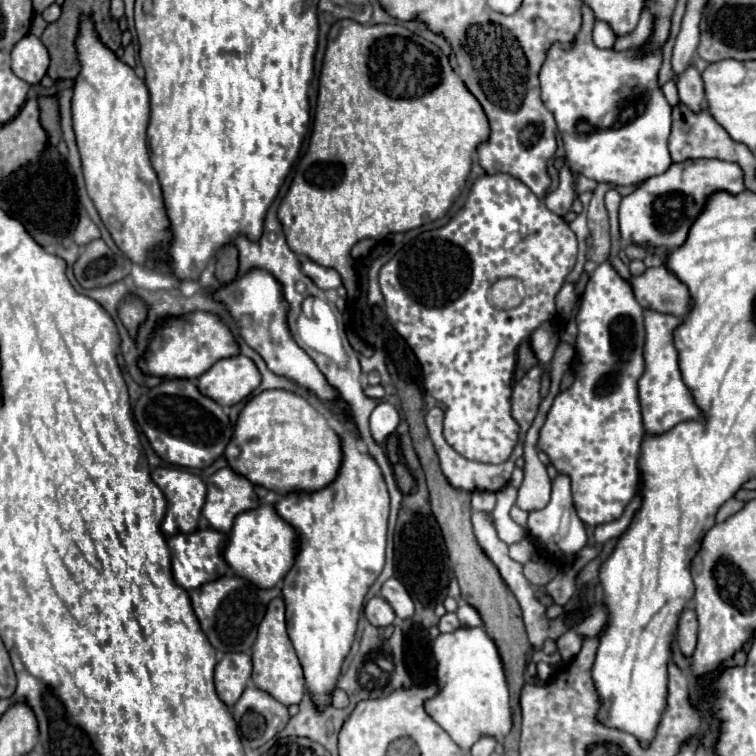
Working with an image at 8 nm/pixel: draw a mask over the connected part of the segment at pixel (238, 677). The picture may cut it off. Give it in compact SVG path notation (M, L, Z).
M228 652L216 664L216 692L226 706L236 704L252 674L252 660L246 652Z

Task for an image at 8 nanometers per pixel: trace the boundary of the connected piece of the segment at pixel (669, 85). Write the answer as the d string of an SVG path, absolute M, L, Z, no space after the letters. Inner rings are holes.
M673 80L668 81L663 87L662 92L668 103L674 107L679 102L676 84Z

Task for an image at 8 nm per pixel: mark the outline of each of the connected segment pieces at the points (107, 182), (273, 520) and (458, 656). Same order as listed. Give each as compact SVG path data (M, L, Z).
M80 16L80 26L76 34L76 54L80 60L80 72L74 78L74 96L72 96L72 126L76 134L76 146L82 158L82 172L88 188L88 196L92 198L104 226L108 228L116 246L136 264L150 266L154 264L150 250L160 244L166 246L170 242L168 216L162 202L162 190L156 178L156 172L148 158L146 148L146 128L150 118L150 96L144 80L140 80L128 64L124 64L98 36L94 28L94 20L90 16Z
M260 504L256 510L236 516L224 558L236 576L256 582L260 588L272 588L292 568L292 552L296 552L296 532L276 516L274 504Z
M460 628L450 634L440 634L432 650L438 660L436 678L442 690L436 698L426 702L426 712L464 752L470 750L478 736L506 736L512 726L508 684L498 648L484 628Z

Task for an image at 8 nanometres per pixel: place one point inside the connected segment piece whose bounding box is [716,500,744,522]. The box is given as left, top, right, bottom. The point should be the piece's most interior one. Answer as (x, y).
(731, 506)

